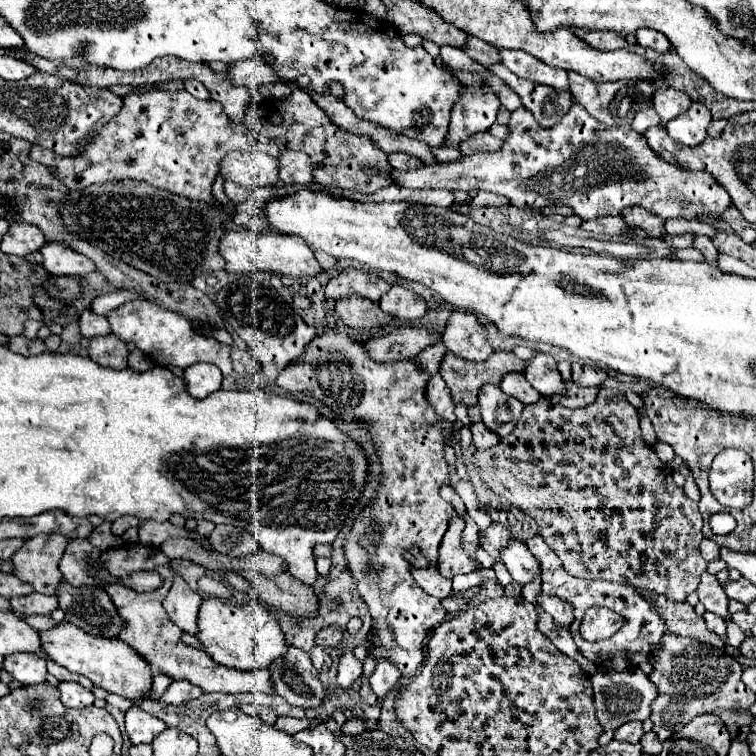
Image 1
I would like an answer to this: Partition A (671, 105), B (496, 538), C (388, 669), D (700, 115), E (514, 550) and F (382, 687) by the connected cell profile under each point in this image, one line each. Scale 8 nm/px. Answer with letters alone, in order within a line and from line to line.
A
B
C F
D
E

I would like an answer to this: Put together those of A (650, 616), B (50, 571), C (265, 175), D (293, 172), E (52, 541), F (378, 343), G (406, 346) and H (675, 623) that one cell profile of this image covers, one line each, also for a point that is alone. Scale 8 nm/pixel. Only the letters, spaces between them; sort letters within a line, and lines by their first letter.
A
B E
C
D
F G
H

